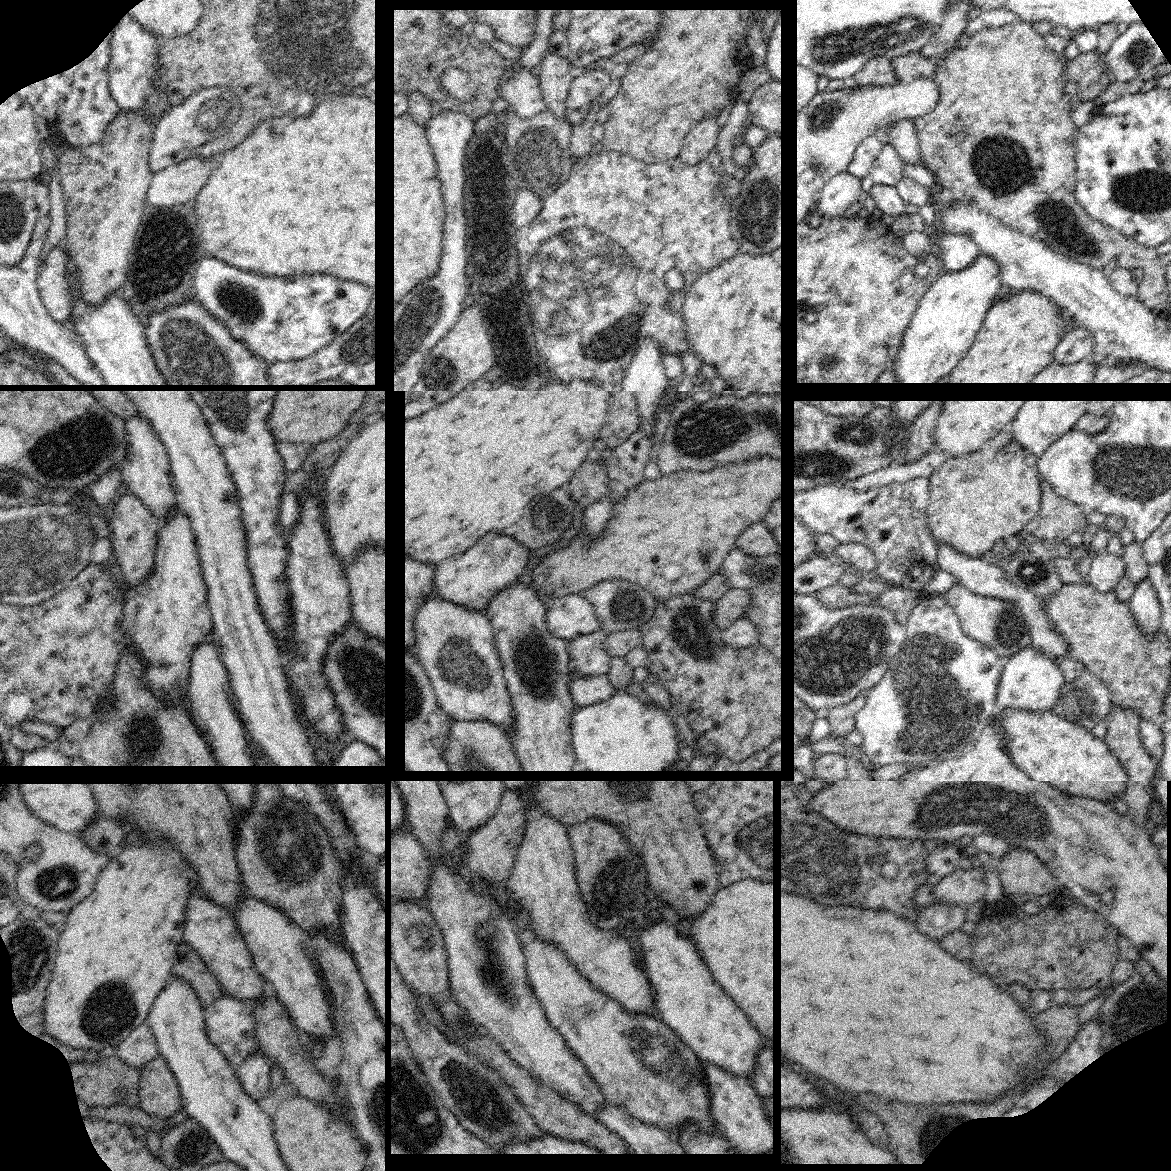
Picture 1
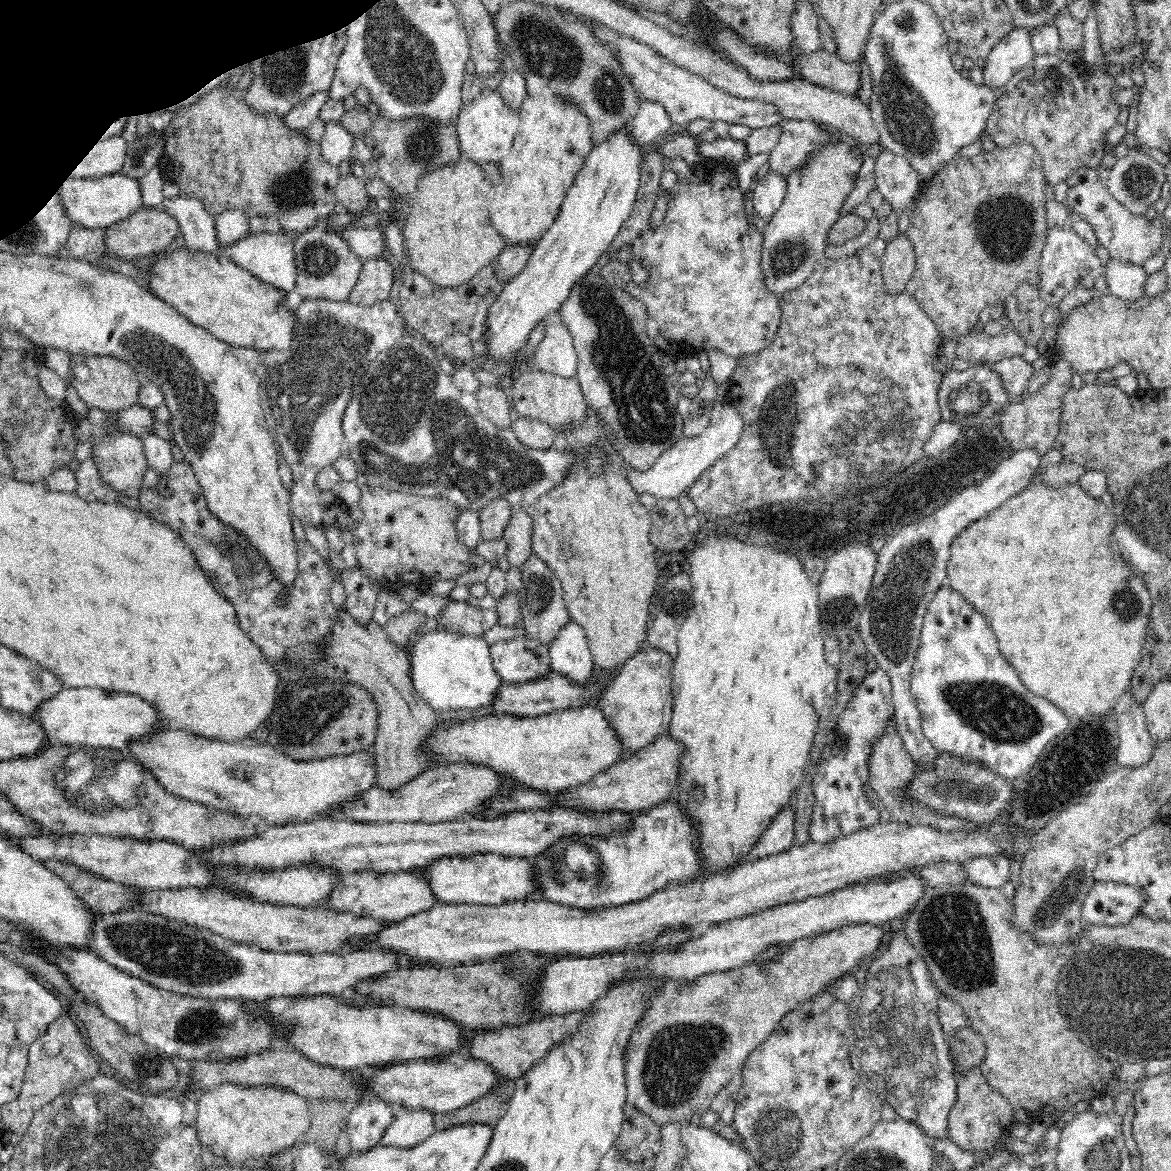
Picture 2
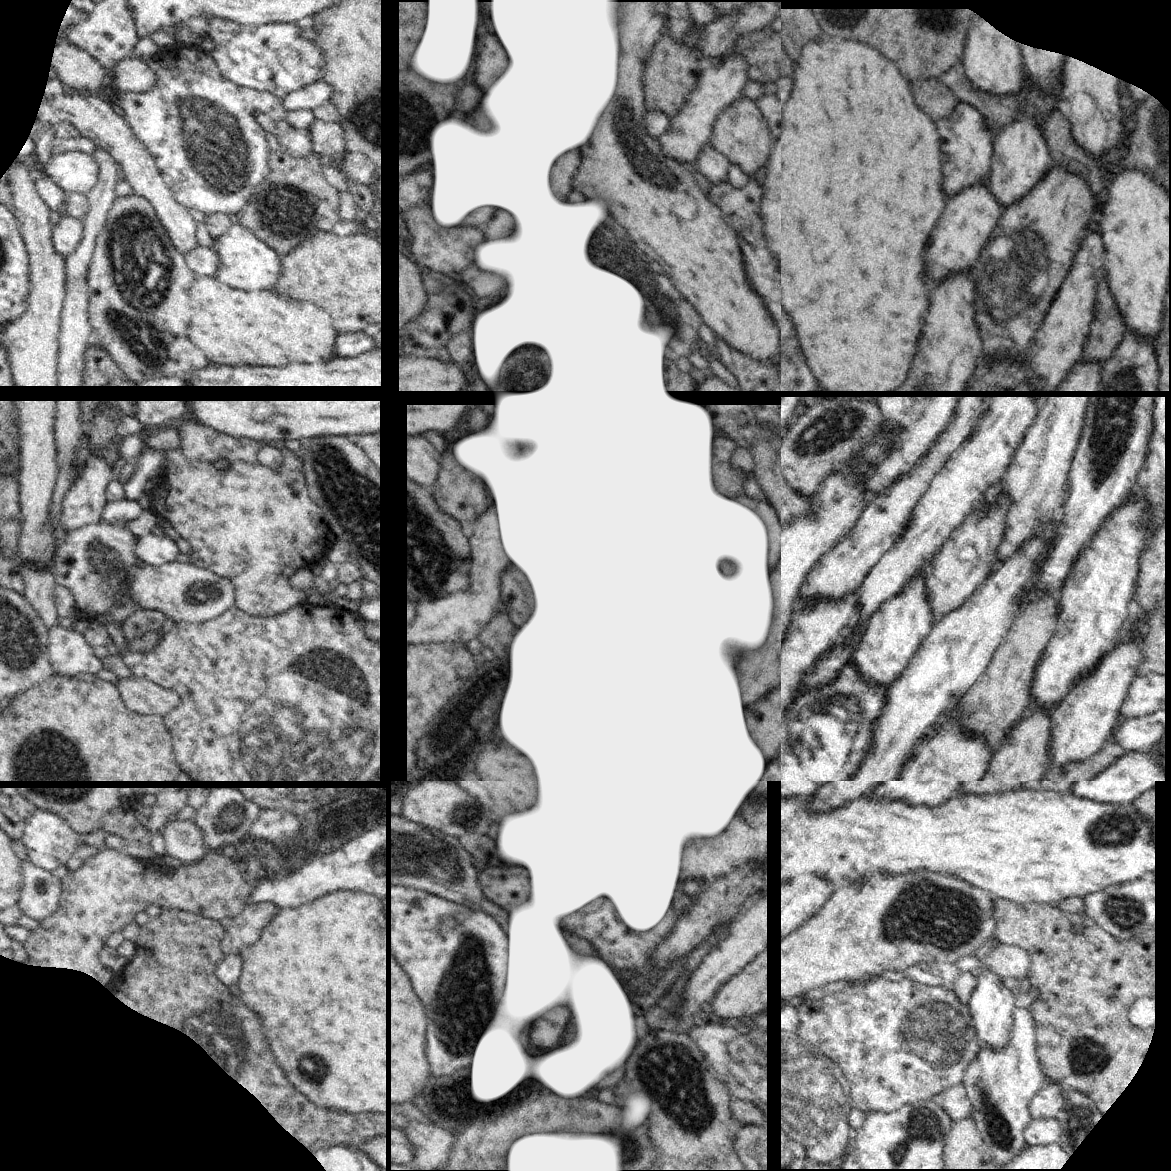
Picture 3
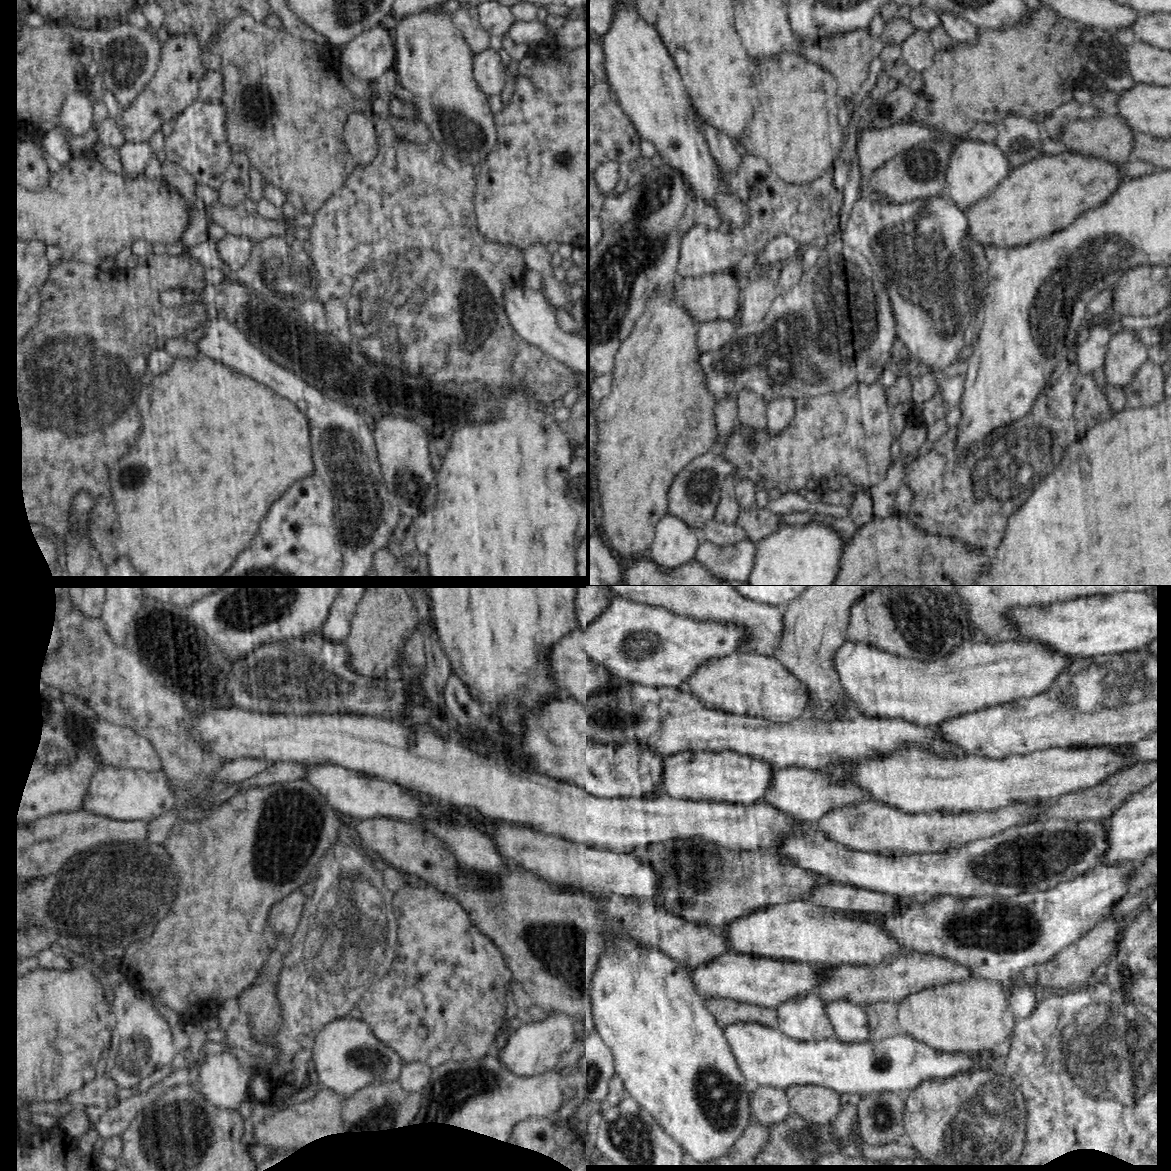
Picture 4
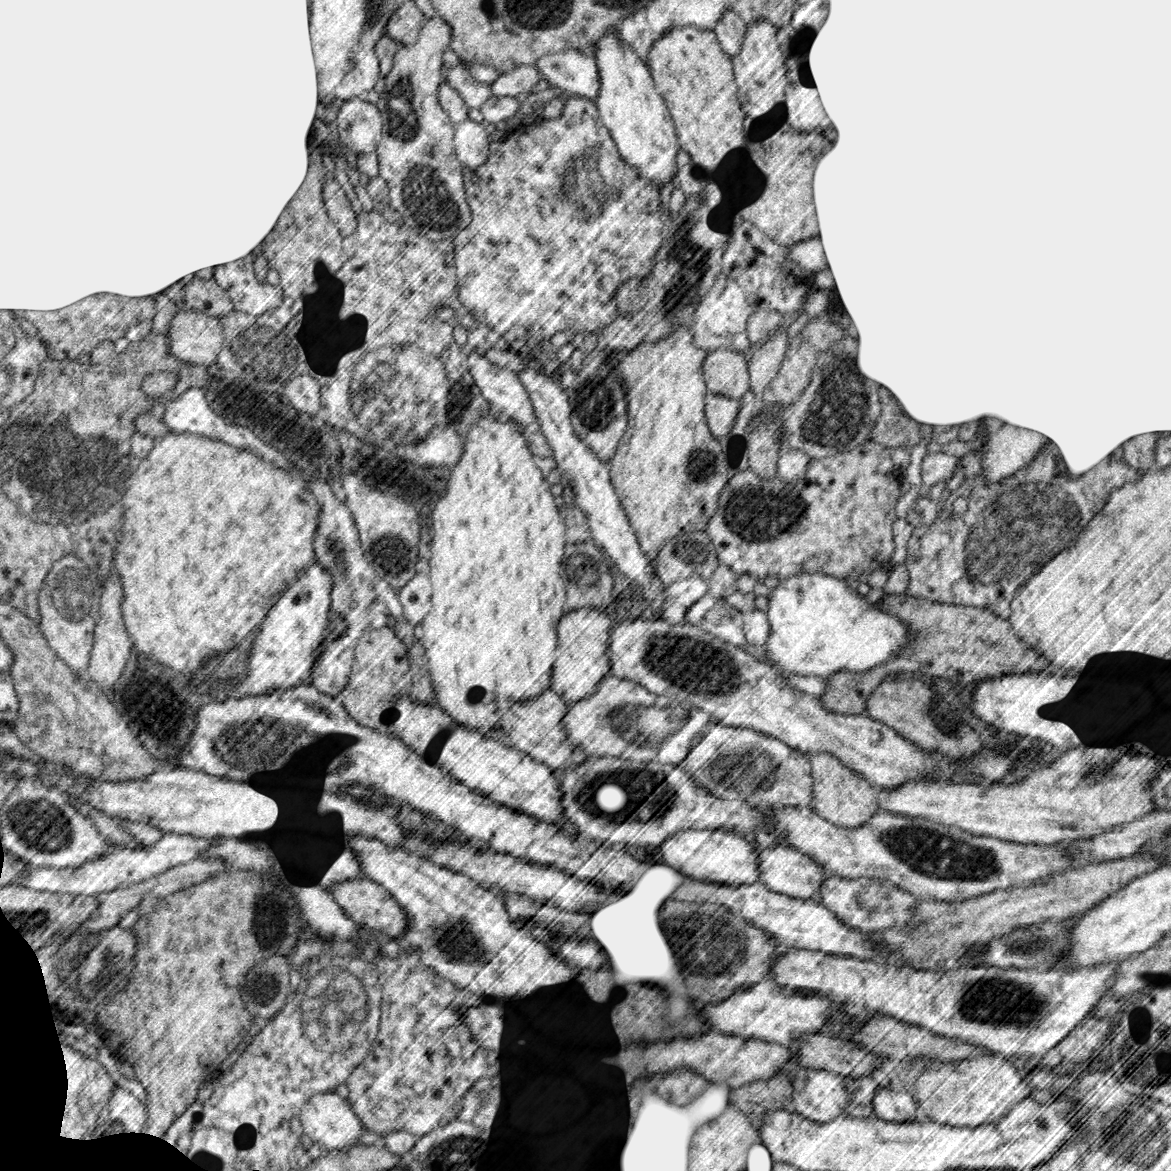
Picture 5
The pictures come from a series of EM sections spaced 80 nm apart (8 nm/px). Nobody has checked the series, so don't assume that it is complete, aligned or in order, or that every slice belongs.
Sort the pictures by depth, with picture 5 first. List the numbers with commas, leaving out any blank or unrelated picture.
5, 1, 4, 2, 3

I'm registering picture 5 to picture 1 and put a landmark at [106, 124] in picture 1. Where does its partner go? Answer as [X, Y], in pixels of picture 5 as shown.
[21, 690]

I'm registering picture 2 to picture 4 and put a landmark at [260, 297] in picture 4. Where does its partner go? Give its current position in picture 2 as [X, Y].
[998, 415]

